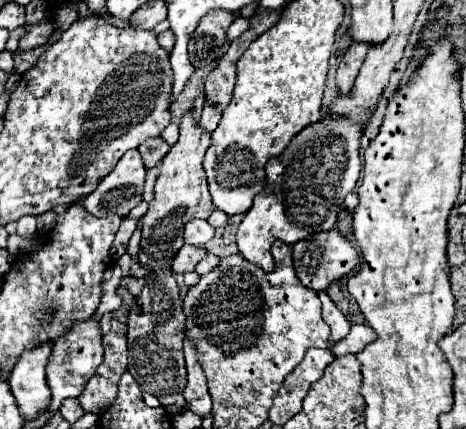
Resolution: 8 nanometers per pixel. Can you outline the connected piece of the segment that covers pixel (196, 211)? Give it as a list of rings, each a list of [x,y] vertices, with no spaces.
[[[191,112],[183,116],[179,124],[181,136],[175,146],[167,152],[167,156],[159,162],[161,176],[153,188],[153,200],[149,202],[149,210],[141,218],[141,250],[139,264],[147,270],[145,284],[141,294],[135,298],[135,304],[129,312],[127,320],[127,340],[129,340],[129,374],[137,380],[137,384],[153,394],[163,408],[177,408],[183,412],[187,402],[183,398],[183,390],[187,386],[187,372],[183,360],[183,338],[185,338],[185,312],[183,300],[179,296],[179,286],[175,282],[171,260],[177,250],[181,250],[183,242],[183,226],[191,218],[209,218],[215,210],[207,178],[203,170],[205,150],[211,146],[211,136],[201,130],[193,122]]]

